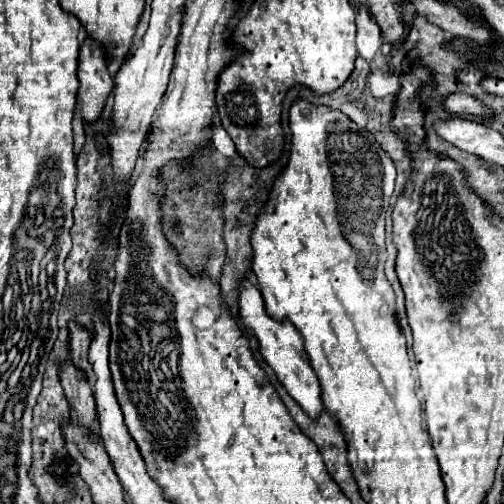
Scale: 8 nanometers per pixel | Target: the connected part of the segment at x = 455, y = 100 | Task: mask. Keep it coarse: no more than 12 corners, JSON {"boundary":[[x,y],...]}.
{"boundary":[[464,93],[444,95],[442,105],[452,115],[486,115],[480,101]]}

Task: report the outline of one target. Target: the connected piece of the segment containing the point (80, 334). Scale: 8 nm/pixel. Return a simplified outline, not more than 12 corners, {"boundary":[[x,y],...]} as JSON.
{"boundary":[[70,323],[70,357],[86,377],[92,377],[88,361],[92,335],[78,323]]}

